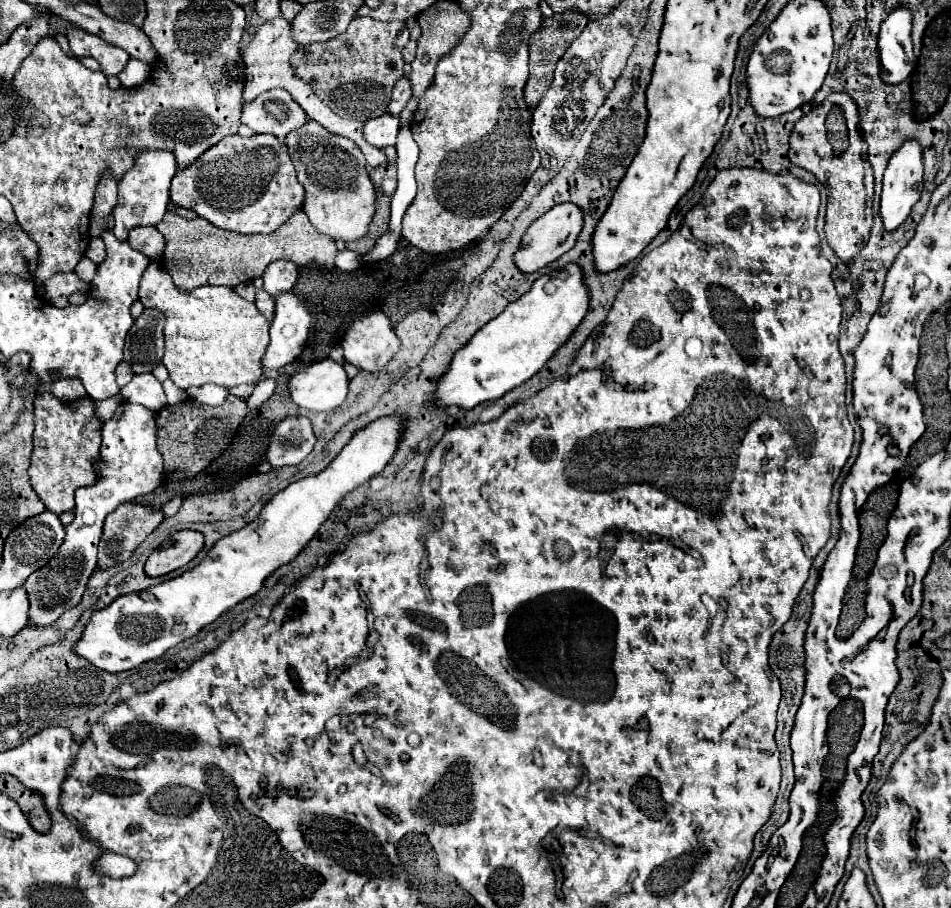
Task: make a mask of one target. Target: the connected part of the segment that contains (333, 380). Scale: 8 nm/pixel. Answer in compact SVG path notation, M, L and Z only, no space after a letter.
M324 359L288 377L290 399L306 411L332 411L348 393L348 377L342 365Z

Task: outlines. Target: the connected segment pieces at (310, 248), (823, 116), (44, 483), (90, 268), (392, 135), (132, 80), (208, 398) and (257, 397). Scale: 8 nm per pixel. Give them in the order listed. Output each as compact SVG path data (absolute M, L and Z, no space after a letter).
M166 211L164 219L156 225L156 229L166 239L166 251L162 257L162 265L174 279L174 285L182 291L192 291L200 285L226 285L238 287L240 283L250 283L262 277L264 269L276 259L288 259L296 265L318 265L324 269L334 269L336 259L336 243L318 233L310 223L304 211L294 213L282 227L268 235L242 235L234 231L224 231L206 219L182 219L172 211Z
M834 93L804 115L790 135L790 163L810 171L824 185L828 195L826 207L826 241L842 263L850 263L870 239L874 223L872 201L874 201L874 177L866 155L866 143L858 129L856 103L846 93Z
M40 393L34 399L34 451L28 469L30 485L42 499L48 511L62 515L74 511L74 493L78 487L96 483L96 459L100 459L100 431L102 421L96 415L94 401L90 397L64 403L54 395Z
M84 257L84 259L78 263L76 273L80 275L80 279L84 279L84 281L92 281L92 279L96 277L96 267L98 267L98 263L94 263L94 261L90 261L90 259Z
M386 113L386 115L382 115L382 117L368 119L368 121L366 121L364 137L366 137L366 141L368 141L370 145L386 149L386 147L396 145L398 129L400 129L400 117Z
M130 59L128 65L124 67L124 71L118 75L120 83L124 87L136 87L140 83L144 83L150 75L150 65L144 63L144 61L138 61L138 59Z
M208 383L208 385L202 385L202 387L190 389L188 395L192 399L196 399L198 403L204 403L204 405L222 405L228 399L230 389L228 387L220 387L216 383Z
M264 378L262 379L255 387L254 393L250 397L246 398L246 405L250 409L257 409L262 406L262 403L266 403L274 389L276 388L276 380L273 378Z

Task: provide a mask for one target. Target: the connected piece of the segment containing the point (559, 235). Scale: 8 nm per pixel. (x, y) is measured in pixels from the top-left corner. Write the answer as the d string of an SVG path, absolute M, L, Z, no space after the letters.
M558 203L558 205L554 205L546 215L536 219L530 225L530 229L526 231L526 235L522 237L522 245L514 255L516 267L524 273L534 273L534 271L550 265L560 255L570 251L570 247L576 243L582 227L584 227L584 215L582 215L580 207L576 207L576 203Z

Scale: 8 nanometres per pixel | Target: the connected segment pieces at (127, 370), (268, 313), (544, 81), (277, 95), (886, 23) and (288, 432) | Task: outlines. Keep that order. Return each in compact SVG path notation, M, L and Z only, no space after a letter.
M120 361L118 367L116 367L116 381L118 381L118 387L124 387L132 377L134 377L132 367L128 367L128 363Z
M262 289L256 291L256 307L260 309L260 313L262 313L268 321L274 319L274 311L276 311L276 307L274 307L274 299L272 299L266 291L262 291Z
M564 13L564 15L544 19L542 29L530 37L530 77L524 87L524 101L526 101L528 109L534 109L540 103L540 99L546 95L546 89L550 87L550 83L554 79L556 61L564 55L564 51L570 47L570 43L582 33L586 23L588 23L588 17L584 17L584 15Z
M272 89L258 95L252 103L246 103L240 121L254 133L270 133L284 141L290 131L308 123L308 115L304 115L304 109L288 95L288 91Z
M894 7L880 25L878 53L882 79L886 83L902 83L916 67L910 31L912 11L908 7Z
M288 417L284 419L270 441L268 447L268 463L272 469L284 465L300 463L314 447L316 437L312 431L312 423L308 417Z

